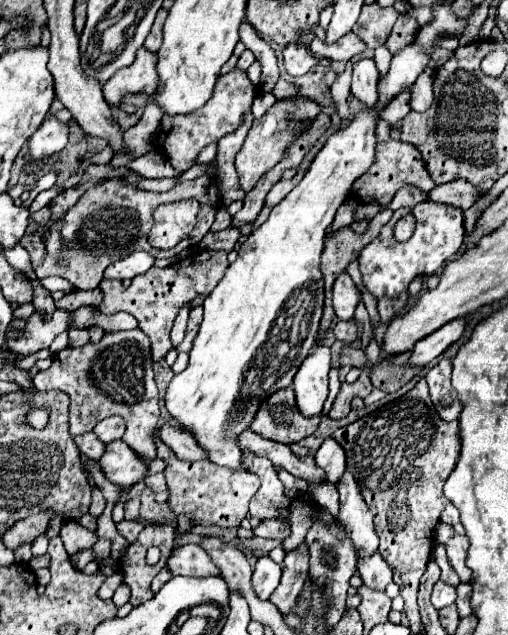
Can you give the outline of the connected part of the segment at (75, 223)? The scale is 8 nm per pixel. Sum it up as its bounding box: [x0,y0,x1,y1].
[36,176,218,290]

